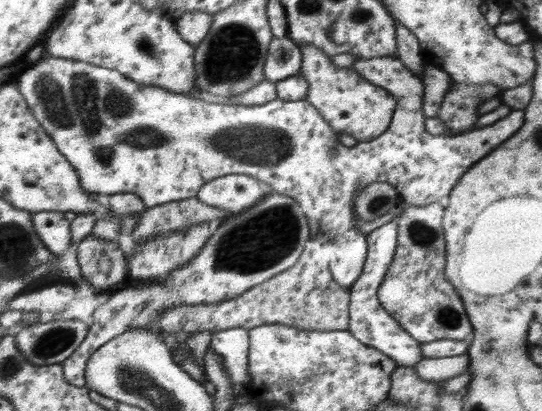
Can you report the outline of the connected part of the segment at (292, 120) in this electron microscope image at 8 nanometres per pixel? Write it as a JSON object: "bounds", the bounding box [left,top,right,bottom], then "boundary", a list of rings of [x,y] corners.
{"bounds":[18,56,524,287],"boundary":[[[45,56],[41,61],[35,64],[30,64],[25,70],[22,70],[20,75],[20,82],[18,89],[29,105],[33,116],[40,122],[40,125],[46,130],[46,133],[54,140],[56,147],[66,160],[78,172],[80,186],[87,194],[93,193],[97,195],[113,195],[116,193],[132,193],[143,201],[143,205],[149,209],[157,207],[161,204],[169,202],[176,202],[179,200],[186,200],[187,198],[194,198],[207,182],[215,180],[225,174],[245,174],[253,176],[261,180],[269,187],[274,193],[292,197],[293,200],[300,204],[301,212],[307,219],[309,225],[309,241],[323,244],[324,256],[327,256],[328,265],[330,268],[333,280],[342,287],[350,287],[361,274],[363,270],[366,256],[368,253],[367,237],[363,235],[361,230],[357,230],[355,226],[355,217],[352,208],[354,208],[353,198],[356,198],[367,185],[381,182],[388,183],[397,191],[397,195],[401,203],[423,205],[441,203],[447,201],[447,196],[451,194],[455,185],[459,183],[461,177],[465,175],[478,161],[481,161],[484,156],[487,156],[491,150],[495,150],[501,143],[504,143],[510,136],[513,136],[524,121],[524,112],[522,110],[511,110],[507,116],[493,122],[491,125],[475,128],[467,131],[461,135],[441,135],[433,136],[425,130],[426,117],[422,111],[422,100],[424,97],[424,84],[410,71],[403,61],[398,57],[375,57],[372,59],[359,59],[352,63],[351,68],[357,71],[364,80],[376,84],[378,87],[388,90],[396,98],[396,110],[393,115],[389,128],[376,139],[361,142],[358,141],[354,146],[347,147],[341,143],[336,143],[334,131],[329,124],[325,122],[322,114],[307,100],[284,101],[281,99],[273,99],[271,102],[265,104],[258,104],[253,106],[219,104],[214,102],[207,102],[201,98],[193,97],[191,95],[181,95],[172,93],[166,88],[142,85],[137,81],[131,80],[128,76],[121,74],[113,69],[103,68],[101,66],[89,64],[87,62],[69,58],[57,58],[56,56]]]}

